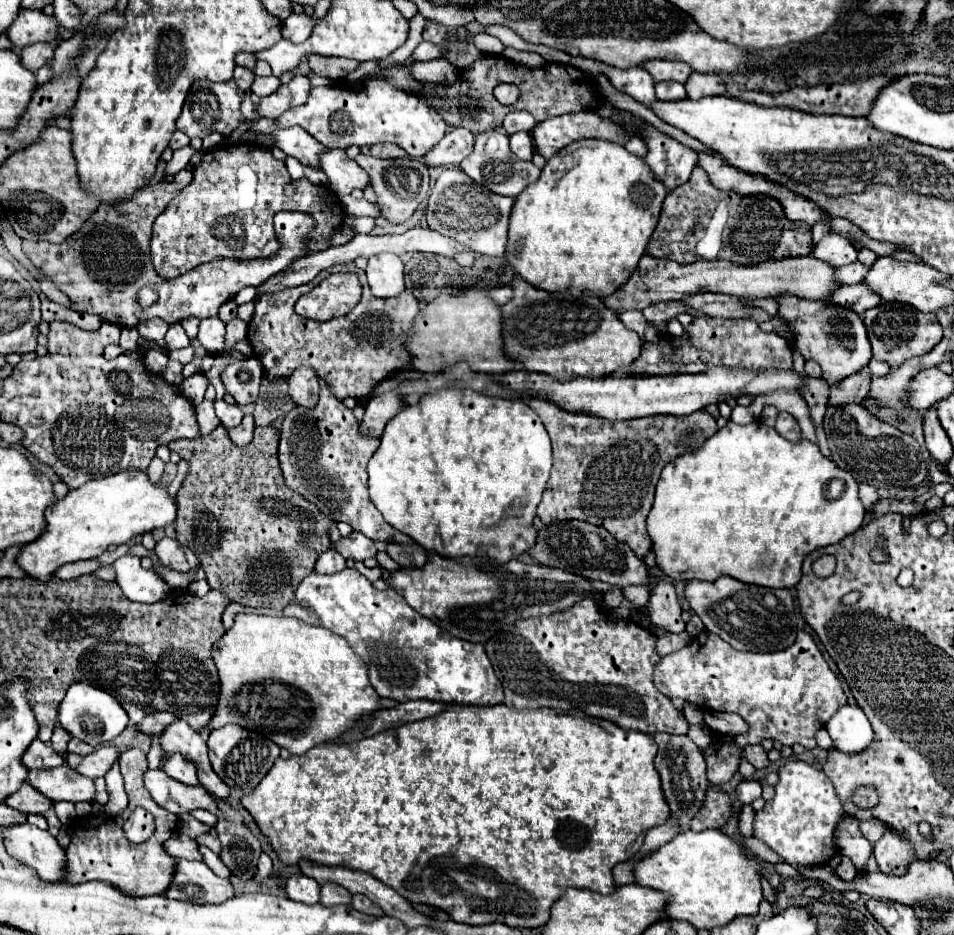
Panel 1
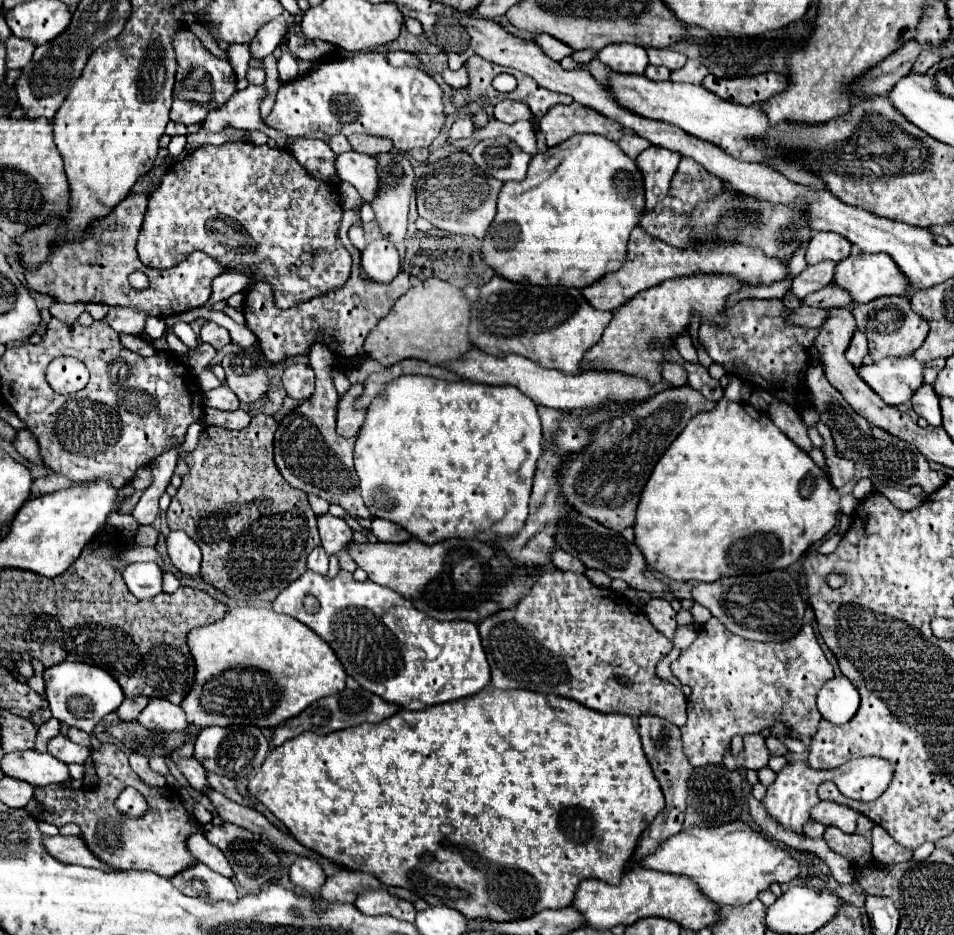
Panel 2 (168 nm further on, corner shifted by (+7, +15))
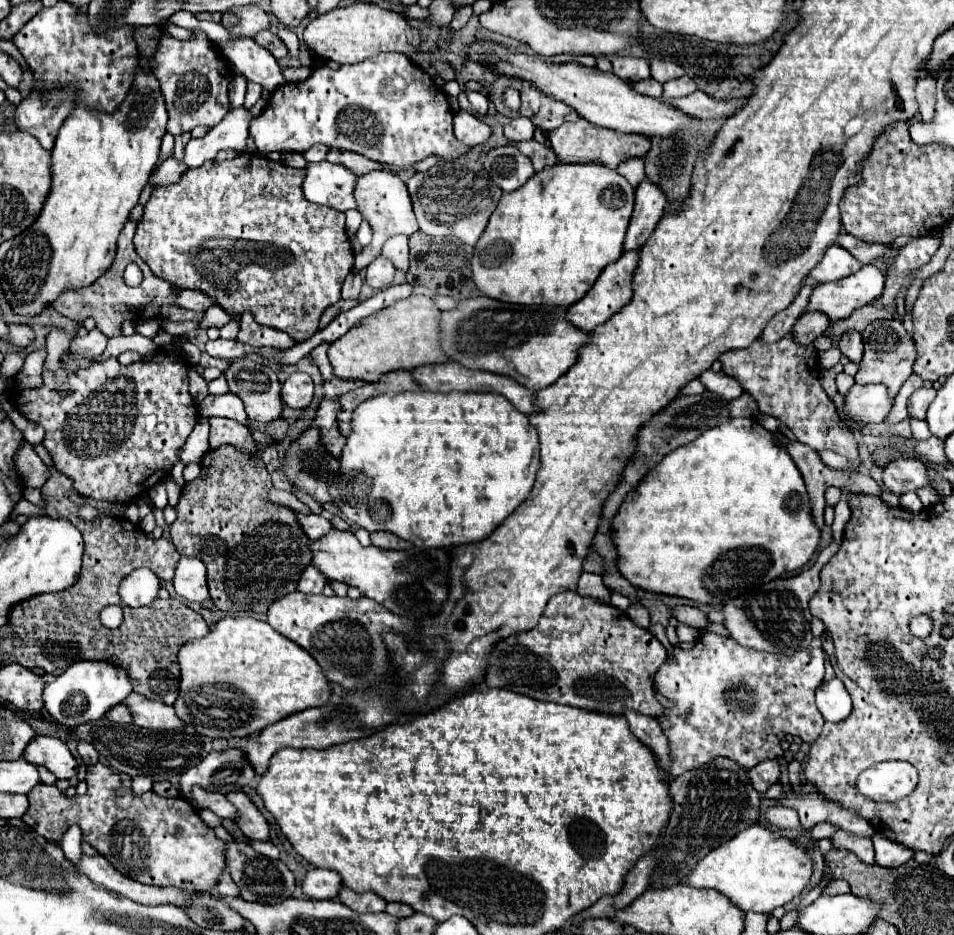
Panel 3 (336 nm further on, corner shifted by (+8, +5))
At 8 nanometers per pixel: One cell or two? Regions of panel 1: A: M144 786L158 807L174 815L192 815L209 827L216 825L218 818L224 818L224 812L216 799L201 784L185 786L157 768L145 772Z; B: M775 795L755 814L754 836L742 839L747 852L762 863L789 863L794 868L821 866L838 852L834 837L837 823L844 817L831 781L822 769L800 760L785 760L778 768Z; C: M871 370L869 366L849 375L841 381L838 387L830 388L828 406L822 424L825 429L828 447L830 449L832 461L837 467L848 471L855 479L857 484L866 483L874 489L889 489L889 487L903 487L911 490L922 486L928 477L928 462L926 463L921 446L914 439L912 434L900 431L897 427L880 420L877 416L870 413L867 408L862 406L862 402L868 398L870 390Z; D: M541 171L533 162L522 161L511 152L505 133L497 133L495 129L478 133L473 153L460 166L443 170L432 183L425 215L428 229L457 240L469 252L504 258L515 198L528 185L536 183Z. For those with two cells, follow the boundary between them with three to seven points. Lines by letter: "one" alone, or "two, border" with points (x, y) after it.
A: two, border (189, 814), (195, 808), (205, 808), (218, 817)
B: two, border (754, 837), (762, 840), (769, 846), (783, 862)
C: two, border (861, 404), (856, 401), (849, 401), (828, 406)
D: two, border (459, 168), (476, 183), (486, 186), (498, 194), (514, 198)

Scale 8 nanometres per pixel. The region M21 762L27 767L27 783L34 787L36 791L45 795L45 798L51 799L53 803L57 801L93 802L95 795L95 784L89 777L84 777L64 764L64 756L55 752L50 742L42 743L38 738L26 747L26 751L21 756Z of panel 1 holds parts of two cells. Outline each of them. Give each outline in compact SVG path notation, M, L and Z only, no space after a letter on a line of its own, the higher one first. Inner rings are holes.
M35 738L23 752L21 762L27 767L27 770L49 769L64 765L64 756L55 752L50 742L42 743Z
M66 764L49 769L28 770L26 782L53 803L93 802L96 792L93 780L80 775Z

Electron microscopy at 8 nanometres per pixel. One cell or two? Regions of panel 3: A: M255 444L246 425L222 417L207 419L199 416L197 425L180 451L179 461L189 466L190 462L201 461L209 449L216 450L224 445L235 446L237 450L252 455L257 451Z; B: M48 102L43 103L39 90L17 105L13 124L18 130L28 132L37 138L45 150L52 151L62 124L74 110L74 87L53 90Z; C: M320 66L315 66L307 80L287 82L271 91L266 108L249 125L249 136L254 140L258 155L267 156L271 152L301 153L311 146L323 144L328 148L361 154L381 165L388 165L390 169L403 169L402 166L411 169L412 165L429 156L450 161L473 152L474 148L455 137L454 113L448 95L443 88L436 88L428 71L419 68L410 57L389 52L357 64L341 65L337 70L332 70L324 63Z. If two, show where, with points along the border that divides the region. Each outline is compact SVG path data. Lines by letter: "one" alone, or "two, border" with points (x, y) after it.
A: two, border (209, 419), (207, 442), (210, 448)
B: one
C: one

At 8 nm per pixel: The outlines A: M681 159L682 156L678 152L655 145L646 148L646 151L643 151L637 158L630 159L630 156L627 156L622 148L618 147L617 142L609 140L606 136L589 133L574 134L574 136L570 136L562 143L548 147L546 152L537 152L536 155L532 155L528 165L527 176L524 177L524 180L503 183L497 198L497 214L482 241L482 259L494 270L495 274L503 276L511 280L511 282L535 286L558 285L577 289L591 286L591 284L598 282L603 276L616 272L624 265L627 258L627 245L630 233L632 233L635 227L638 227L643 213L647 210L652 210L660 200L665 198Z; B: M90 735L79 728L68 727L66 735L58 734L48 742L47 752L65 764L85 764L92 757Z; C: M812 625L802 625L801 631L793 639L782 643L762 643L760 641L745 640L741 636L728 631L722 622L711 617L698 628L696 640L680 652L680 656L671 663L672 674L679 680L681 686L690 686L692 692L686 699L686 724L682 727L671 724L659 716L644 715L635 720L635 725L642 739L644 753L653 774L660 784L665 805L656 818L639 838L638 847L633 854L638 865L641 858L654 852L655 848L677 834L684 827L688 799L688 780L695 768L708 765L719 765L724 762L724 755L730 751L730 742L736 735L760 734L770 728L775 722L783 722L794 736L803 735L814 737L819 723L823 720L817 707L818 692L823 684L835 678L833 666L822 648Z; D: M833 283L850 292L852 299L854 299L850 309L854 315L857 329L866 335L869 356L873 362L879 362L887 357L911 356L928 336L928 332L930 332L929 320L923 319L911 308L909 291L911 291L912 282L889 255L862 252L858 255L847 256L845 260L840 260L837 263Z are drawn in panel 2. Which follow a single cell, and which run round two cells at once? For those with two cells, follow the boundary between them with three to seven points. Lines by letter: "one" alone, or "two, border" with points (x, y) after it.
A: two, border (635, 159), (634, 161), (643, 178), (645, 210)
B: two, border (64, 735), (81, 745), (89, 747)
C: two, border (681, 727), (683, 750), (686, 758), (695, 767)
D: two, border (908, 296), (882, 295), (870, 301), (854, 303)

